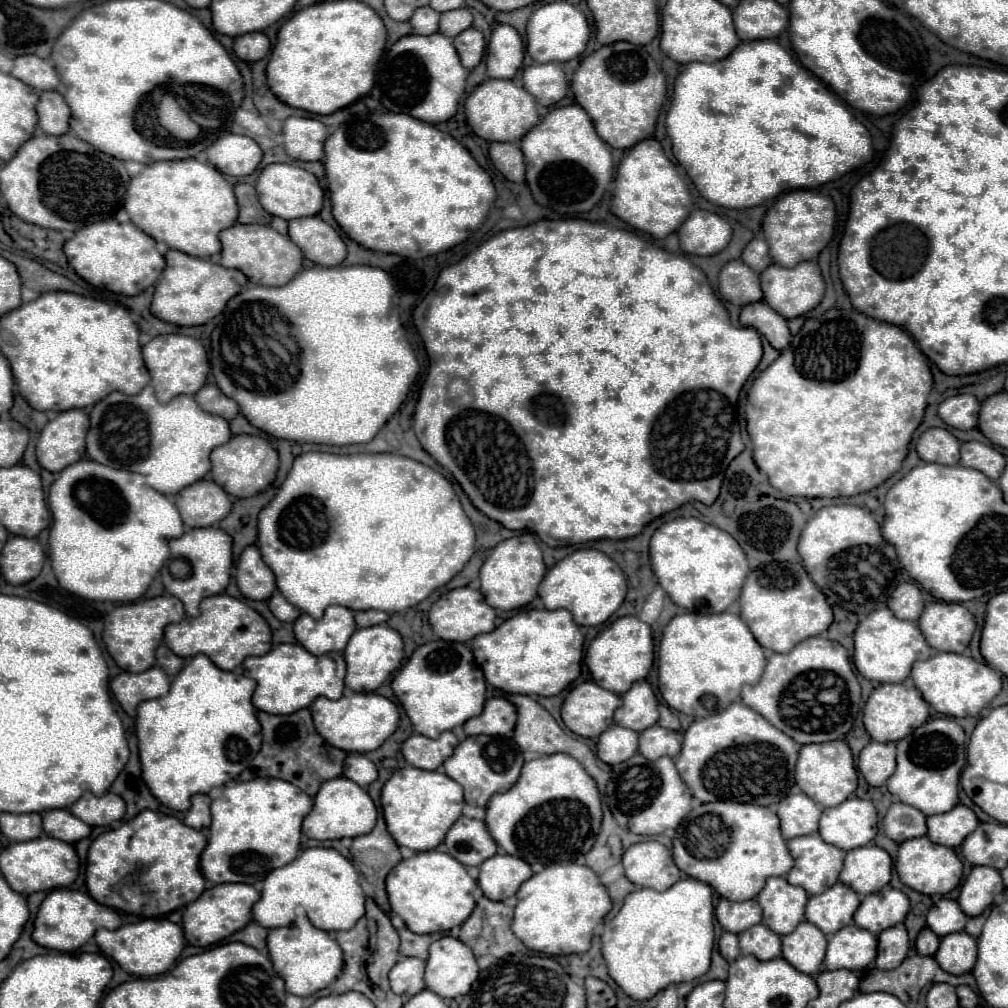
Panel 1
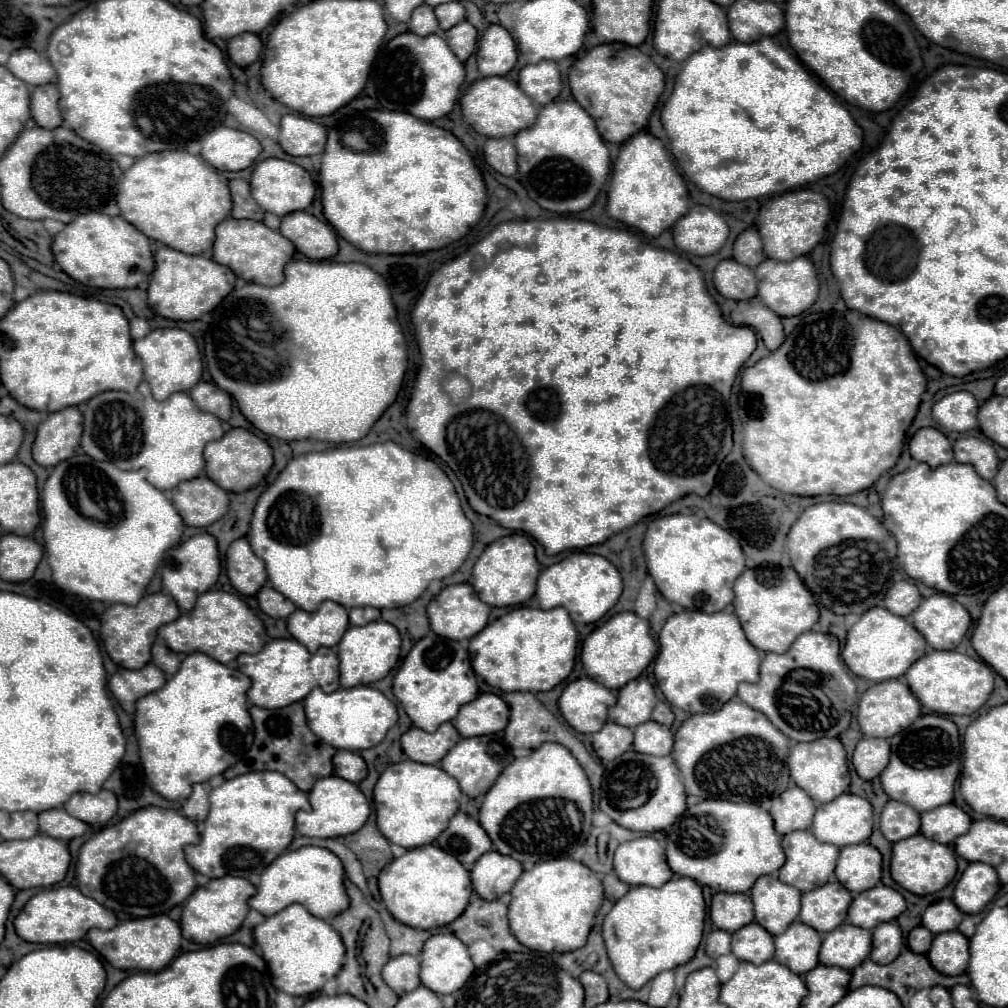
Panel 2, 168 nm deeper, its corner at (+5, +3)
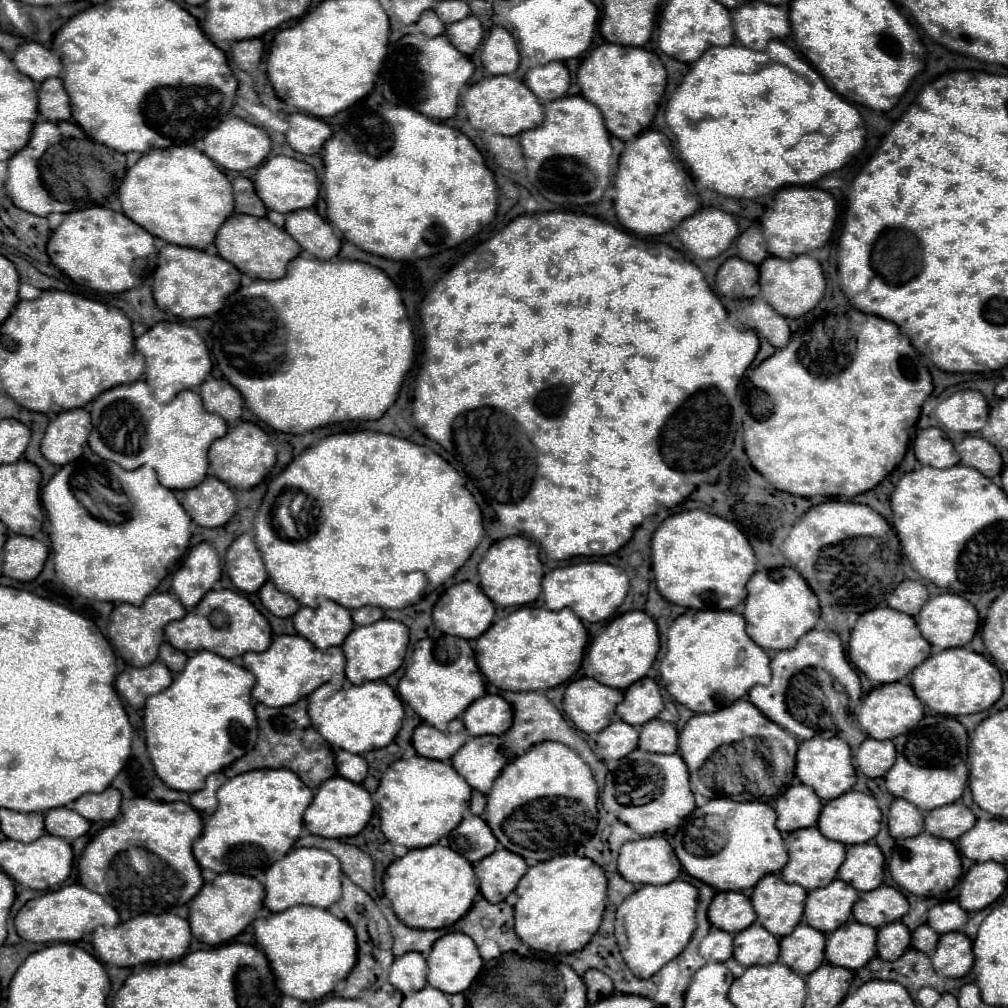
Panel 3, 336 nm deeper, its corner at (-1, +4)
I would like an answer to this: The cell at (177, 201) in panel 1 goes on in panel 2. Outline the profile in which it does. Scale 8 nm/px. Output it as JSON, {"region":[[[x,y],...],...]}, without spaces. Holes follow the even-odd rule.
{"region":[[[165,150],[141,156],[123,174],[123,182],[119,184],[117,192],[117,204],[121,208],[121,216],[131,222],[139,232],[185,254],[201,254],[203,250],[209,250],[215,240],[215,226],[231,212],[229,188],[225,182],[219,180],[217,170],[213,166],[207,166],[203,158],[193,156],[185,150]]]}

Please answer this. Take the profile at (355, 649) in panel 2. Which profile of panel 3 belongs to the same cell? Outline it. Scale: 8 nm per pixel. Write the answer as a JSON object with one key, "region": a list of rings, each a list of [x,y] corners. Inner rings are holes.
{"region":[[[381,619],[381,621],[375,621],[373,625],[357,625],[341,645],[347,657],[347,667],[345,667],[347,679],[353,685],[361,685],[369,679],[383,679],[391,675],[403,663],[407,639],[409,639],[407,627],[393,619]]]}

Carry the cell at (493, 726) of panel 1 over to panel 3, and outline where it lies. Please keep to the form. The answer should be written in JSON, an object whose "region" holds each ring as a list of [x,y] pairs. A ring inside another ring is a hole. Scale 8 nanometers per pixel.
{"region":[[[487,693],[465,709],[461,721],[471,735],[505,733],[513,723],[513,707],[501,695]]]}

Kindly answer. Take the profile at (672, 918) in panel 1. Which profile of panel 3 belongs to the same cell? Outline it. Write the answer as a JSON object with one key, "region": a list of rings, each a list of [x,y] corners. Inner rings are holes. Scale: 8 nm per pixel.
{"region":[[[675,879],[667,885],[641,885],[617,907],[615,939],[625,965],[635,977],[649,979],[657,975],[663,965],[679,957],[697,931],[697,907],[699,889],[683,879]]]}

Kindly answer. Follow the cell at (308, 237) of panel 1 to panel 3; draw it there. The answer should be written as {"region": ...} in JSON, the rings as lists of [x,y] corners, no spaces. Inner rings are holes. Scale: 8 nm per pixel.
{"region":[[[299,209],[299,211],[293,211],[287,215],[287,225],[285,225],[285,231],[313,257],[317,259],[331,259],[339,253],[341,249],[341,239],[335,235],[333,231],[333,225],[327,223],[323,217],[319,217],[315,213],[315,209]]]}

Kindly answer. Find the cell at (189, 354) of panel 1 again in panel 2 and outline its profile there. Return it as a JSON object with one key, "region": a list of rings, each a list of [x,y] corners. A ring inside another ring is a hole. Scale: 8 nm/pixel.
{"region":[[[181,328],[151,330],[145,338],[133,342],[133,350],[143,360],[145,380],[151,386],[155,400],[165,400],[173,392],[187,392],[201,380],[203,362],[201,362],[199,348],[197,348],[193,336]]]}

